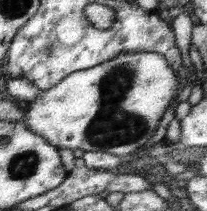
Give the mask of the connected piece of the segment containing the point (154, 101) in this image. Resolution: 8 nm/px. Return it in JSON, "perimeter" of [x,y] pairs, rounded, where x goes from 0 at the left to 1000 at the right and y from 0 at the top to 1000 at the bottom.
{"perimeter":[[[589,251],[546,284],[338,346],[140,493],[116,588],[314,706],[507,720],[575,744],[662,725],[739,649],[778,536],[855,455],[865,384],[797,256]]]}

